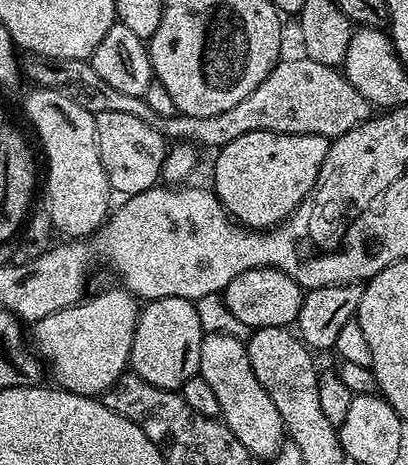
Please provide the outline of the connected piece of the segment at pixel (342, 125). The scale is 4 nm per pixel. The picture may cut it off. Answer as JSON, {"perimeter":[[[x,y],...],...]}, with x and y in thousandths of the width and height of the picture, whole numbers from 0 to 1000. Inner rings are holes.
{"perimeter":[[[76,114],[59,123],[49,127],[47,148],[64,170],[81,174],[83,187],[147,198],[164,206],[164,215],[184,215],[194,232],[213,232],[213,241],[230,249],[243,241],[304,241],[331,249],[350,258],[350,267],[370,267],[370,275],[380,275],[380,284],[397,288],[407,301],[461,305],[493,318],[554,314],[566,310],[566,301],[586,301],[586,292],[605,292],[605,284],[770,288],[814,301],[897,262],[919,237],[890,198],[870,191],[828,144],[782,138],[745,120],[681,131],[645,181],[635,181],[615,206],[596,206],[576,232],[556,232],[556,241],[537,241],[537,249],[485,254],[436,243],[407,254],[390,249],[355,211],[311,206],[262,181],[262,172],[248,170],[243,155],[233,155],[225,131],[206,125],[100,125]]]}

